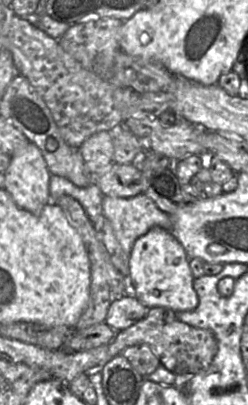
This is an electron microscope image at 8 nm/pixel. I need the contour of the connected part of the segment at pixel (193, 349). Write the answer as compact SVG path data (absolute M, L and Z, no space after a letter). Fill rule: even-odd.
M143 318L126 329L116 331L114 339L108 344L102 366L120 355L125 348L136 344L148 344L159 358L160 364L176 375L196 374L207 369L218 351L217 339L210 330L195 328L177 319L172 323L159 324Z

